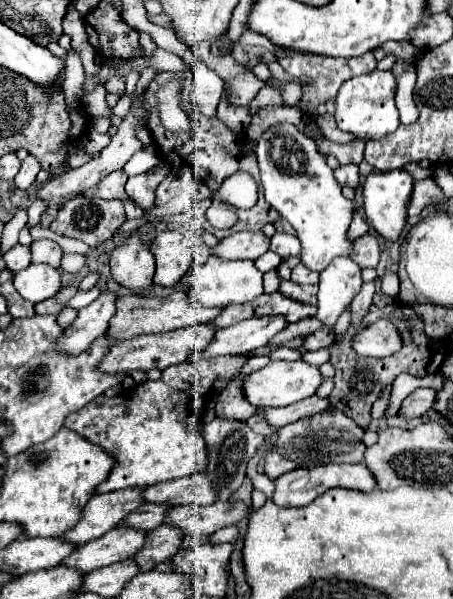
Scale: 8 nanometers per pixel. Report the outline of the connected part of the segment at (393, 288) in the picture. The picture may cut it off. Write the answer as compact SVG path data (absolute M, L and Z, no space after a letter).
M387 271L387 273L383 275L383 279L381 279L381 289L383 289L383 293L385 293L387 297L397 299L397 295L399 295L399 279L397 279L397 273Z

